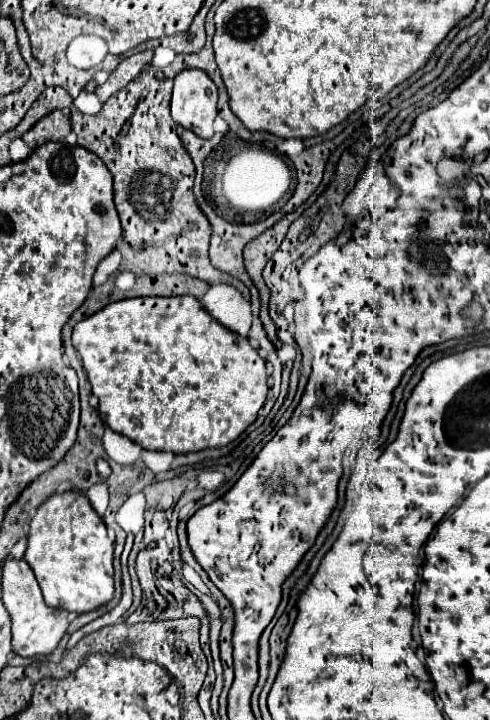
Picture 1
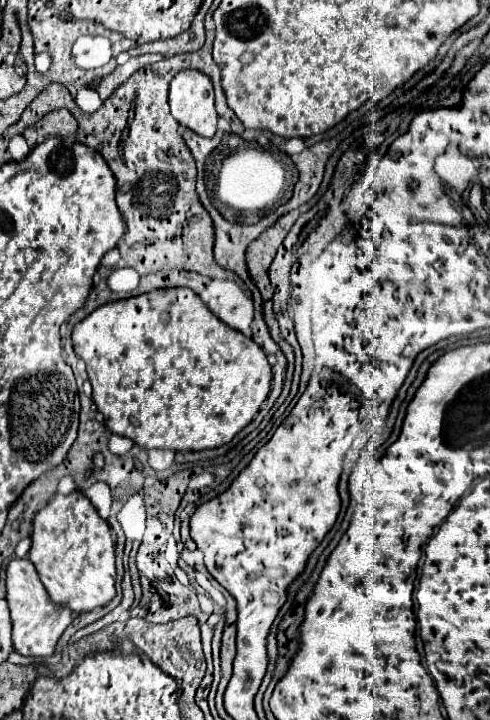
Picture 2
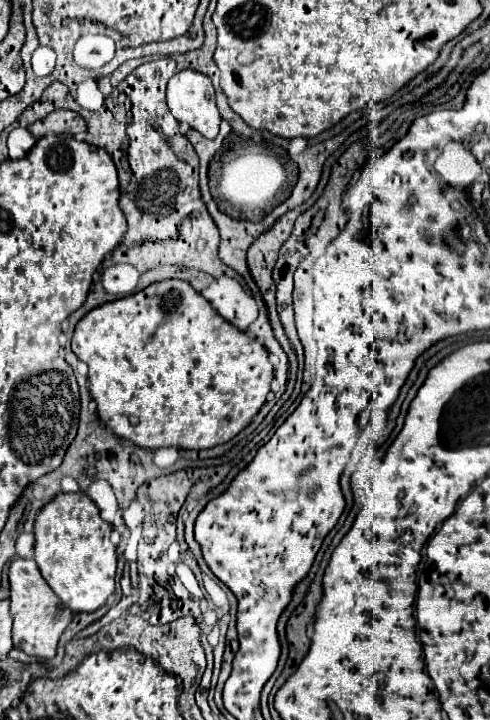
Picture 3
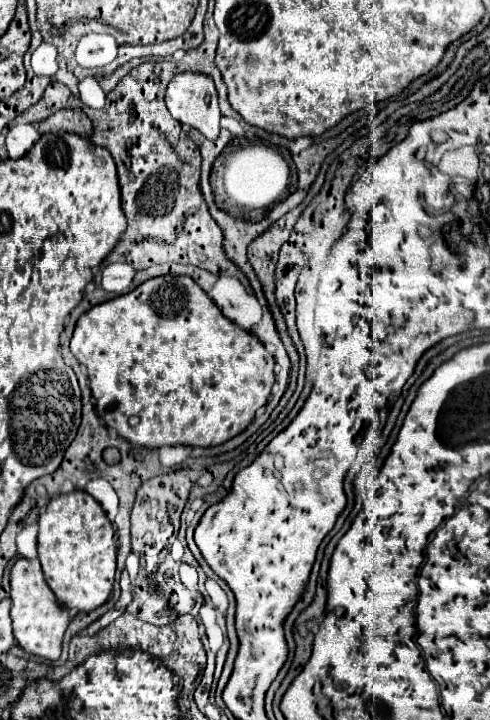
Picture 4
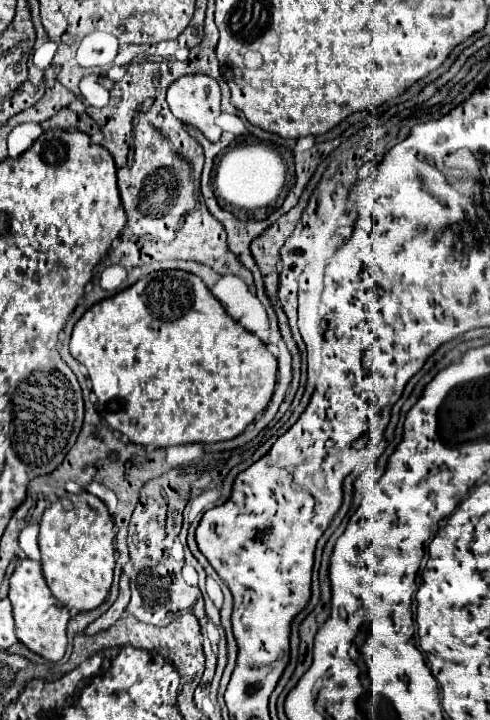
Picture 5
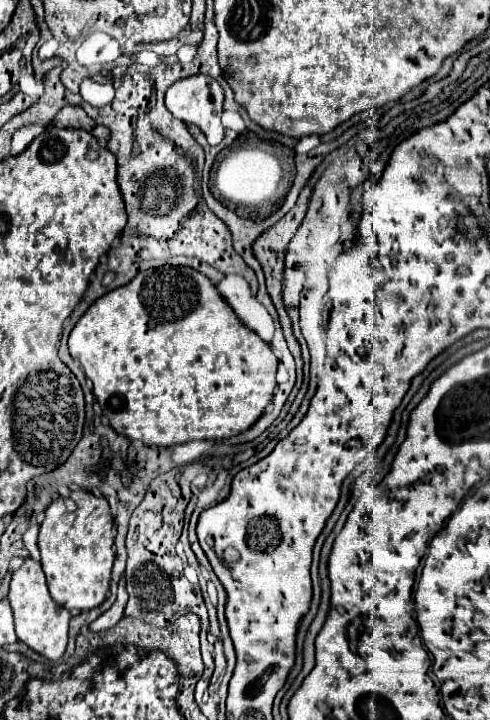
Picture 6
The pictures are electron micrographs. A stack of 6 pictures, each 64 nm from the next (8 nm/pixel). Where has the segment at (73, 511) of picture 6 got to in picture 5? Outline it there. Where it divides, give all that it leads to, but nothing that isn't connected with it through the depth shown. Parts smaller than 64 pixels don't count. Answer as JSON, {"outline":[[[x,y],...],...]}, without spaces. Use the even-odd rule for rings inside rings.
{"outline":[[[82,490],[56,500],[42,516],[38,544],[46,584],[62,606],[68,610],[94,610],[104,602],[112,584],[116,550],[114,522],[100,498]]]}

